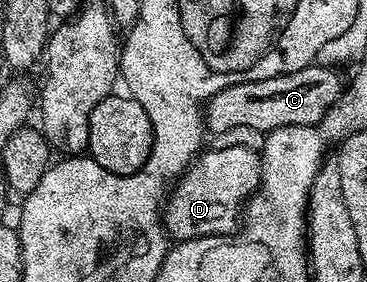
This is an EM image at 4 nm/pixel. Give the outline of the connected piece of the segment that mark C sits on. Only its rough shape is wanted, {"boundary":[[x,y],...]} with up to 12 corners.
{"boundary":[[314,63],[230,84],[207,101],[211,134],[318,125],[345,91]]}

